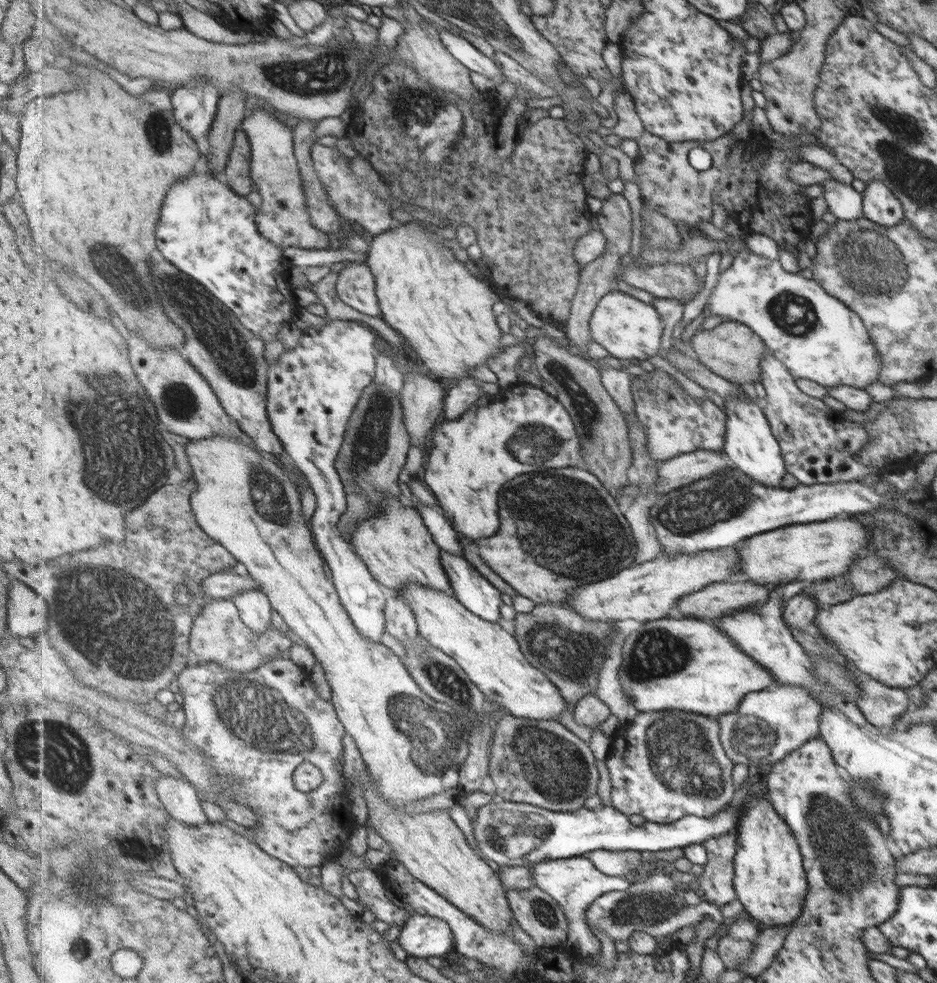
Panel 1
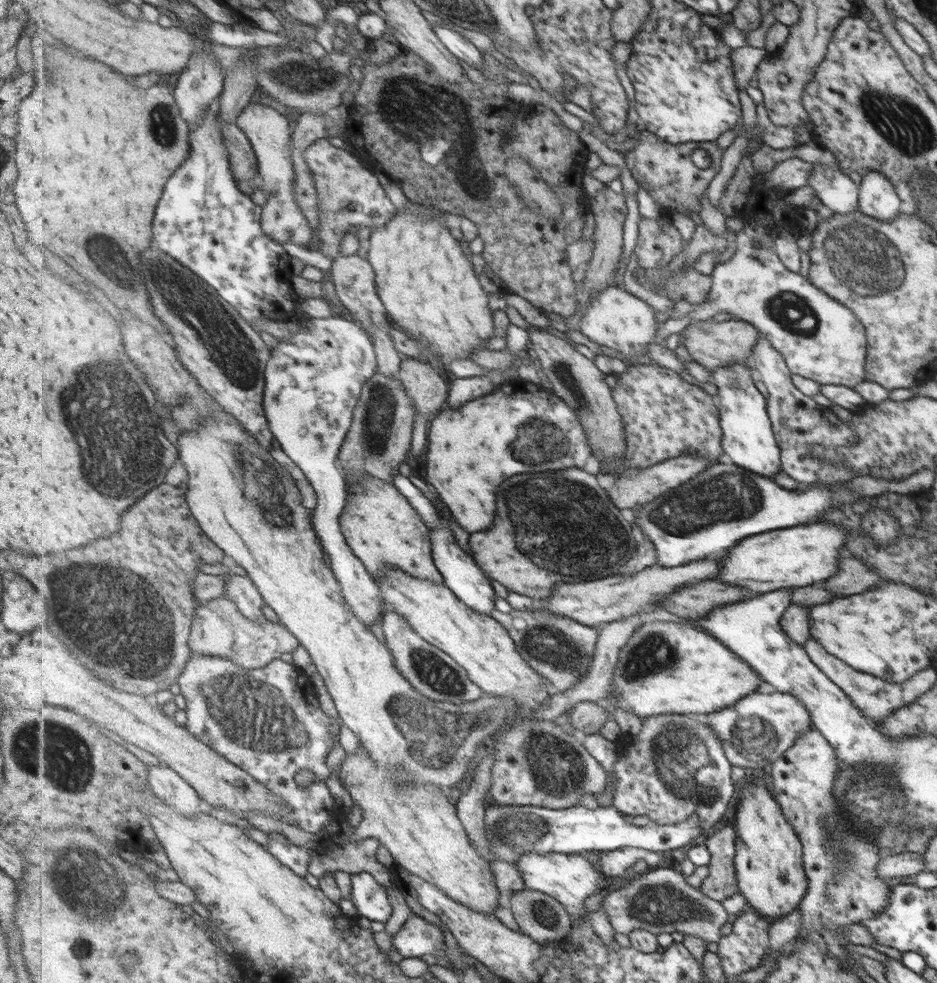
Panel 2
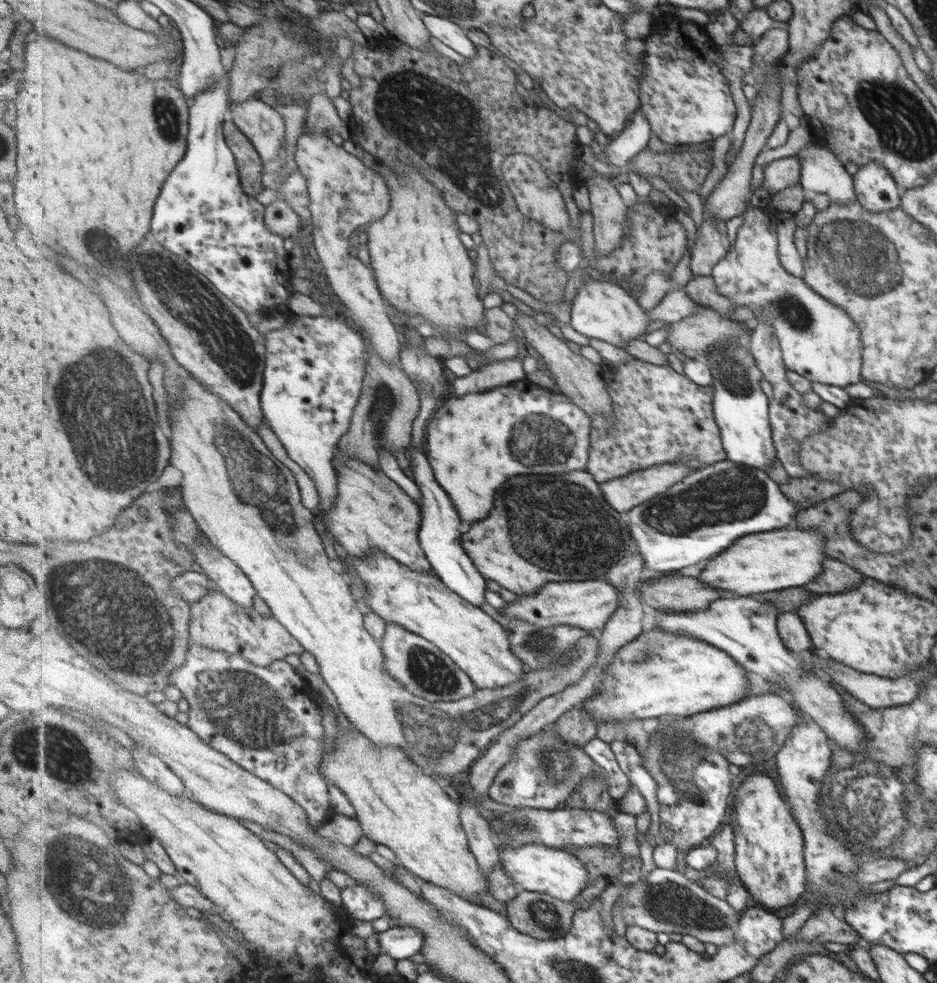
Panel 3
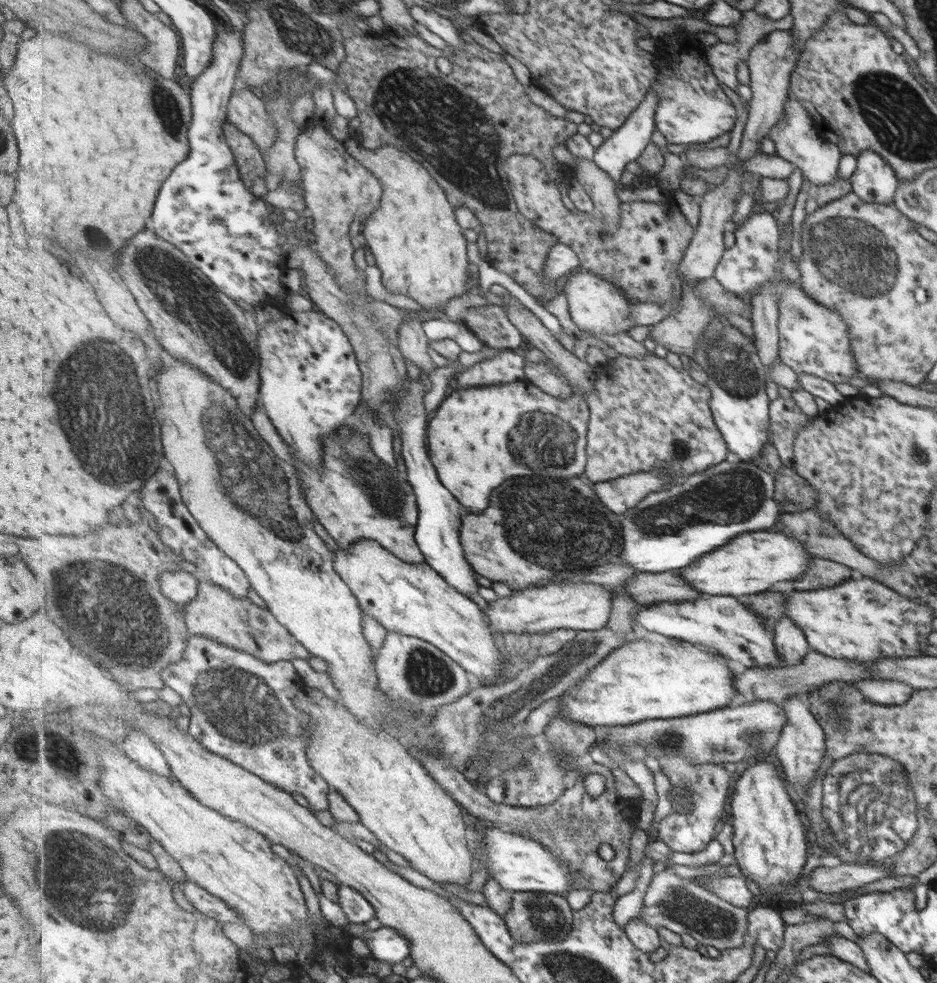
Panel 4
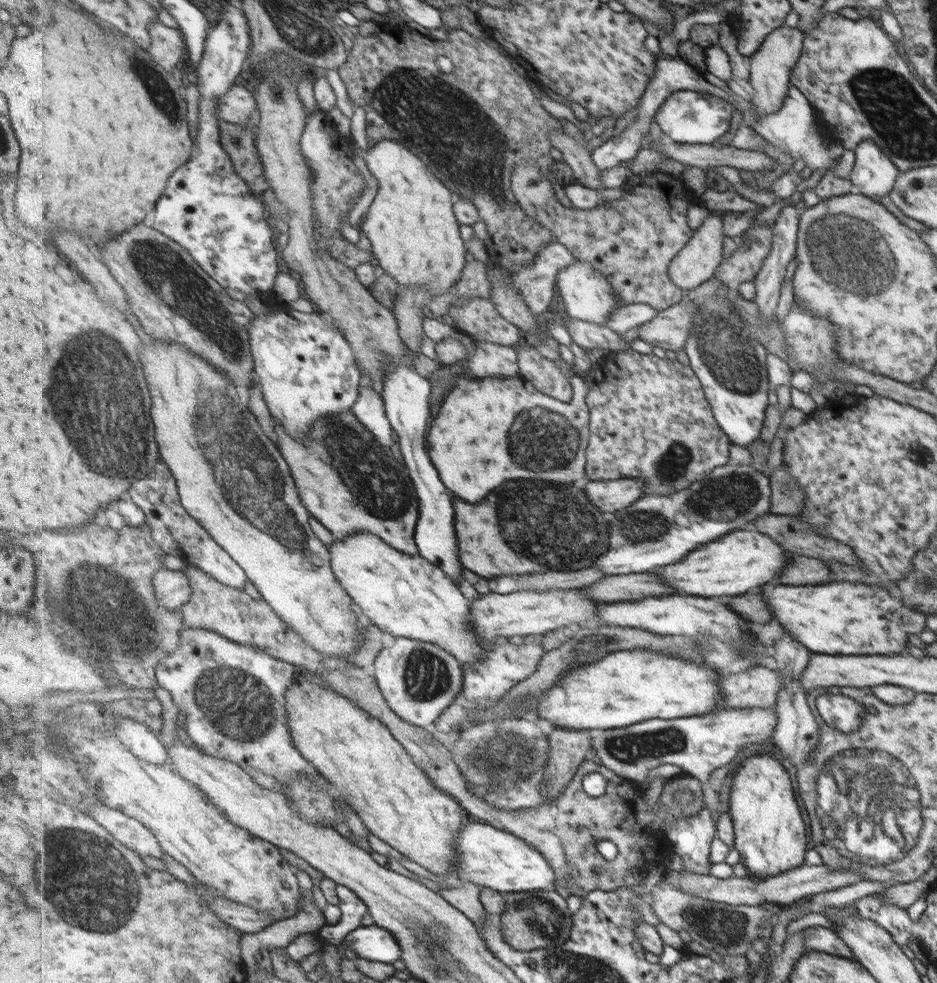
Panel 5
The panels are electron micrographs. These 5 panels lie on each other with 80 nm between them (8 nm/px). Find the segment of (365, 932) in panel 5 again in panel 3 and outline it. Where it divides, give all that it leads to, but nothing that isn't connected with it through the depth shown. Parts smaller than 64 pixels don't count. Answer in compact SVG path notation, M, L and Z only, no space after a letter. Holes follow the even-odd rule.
M390 926L386 931L378 933L380 952L388 954L395 961L411 958L419 954L425 944L422 930L416 926Z

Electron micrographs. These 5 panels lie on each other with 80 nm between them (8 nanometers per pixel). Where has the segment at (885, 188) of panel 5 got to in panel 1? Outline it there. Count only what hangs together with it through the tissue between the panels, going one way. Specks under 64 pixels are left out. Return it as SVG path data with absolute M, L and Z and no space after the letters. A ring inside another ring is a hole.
M878 180L867 181L862 192L862 214L866 220L885 228L901 222L899 200L889 192L888 185Z

